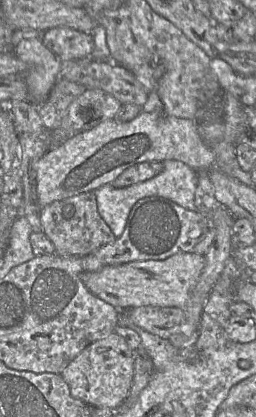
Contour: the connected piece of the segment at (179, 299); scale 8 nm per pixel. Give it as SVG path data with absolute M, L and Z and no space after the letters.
M189 251L162 260L104 266L98 271L83 272L81 280L90 292L118 310L148 305L183 308L204 266L205 256Z

